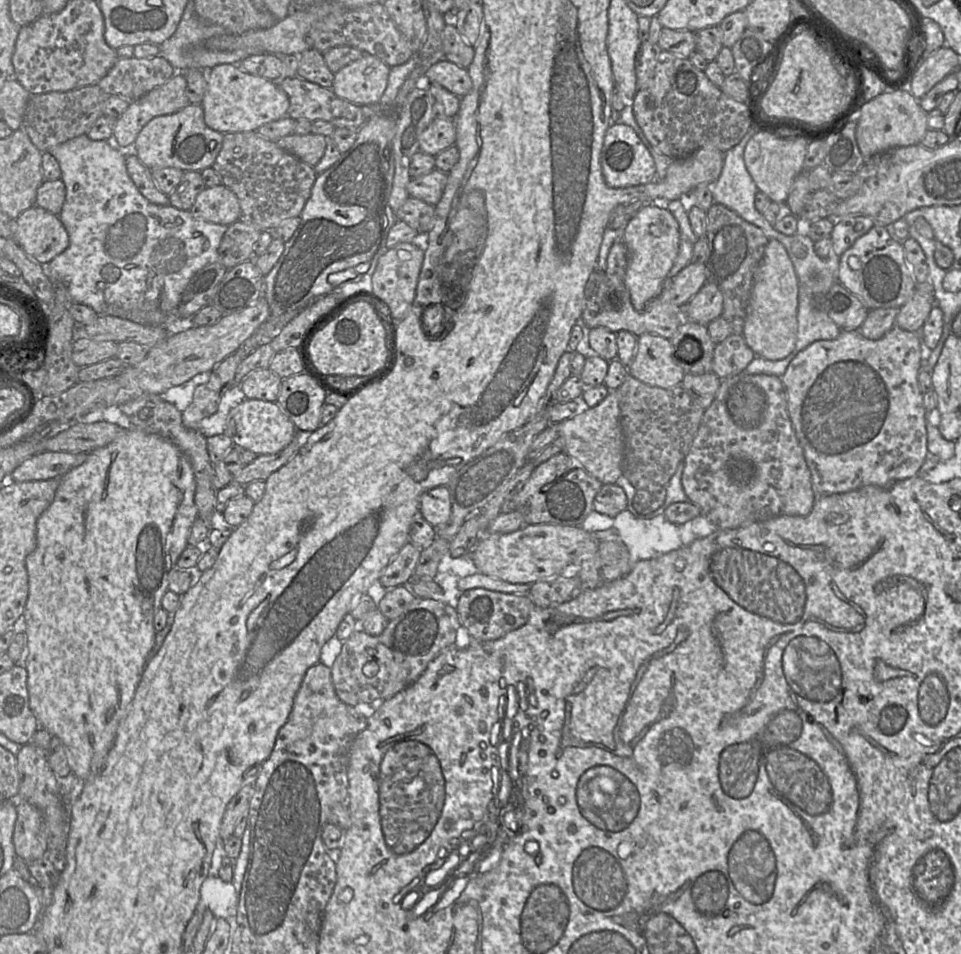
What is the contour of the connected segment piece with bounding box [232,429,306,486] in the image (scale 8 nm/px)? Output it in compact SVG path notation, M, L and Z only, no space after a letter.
M296 429L296 436L287 447L275 454L258 455L256 459L241 469L232 482L245 486L255 480L266 481L273 472L285 465L303 446L305 436L306 434L301 434Z

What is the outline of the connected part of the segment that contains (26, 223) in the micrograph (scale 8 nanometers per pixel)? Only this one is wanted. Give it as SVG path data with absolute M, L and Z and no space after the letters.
M34 205L16 220L14 240L35 262L47 265L69 246L68 233L57 215Z

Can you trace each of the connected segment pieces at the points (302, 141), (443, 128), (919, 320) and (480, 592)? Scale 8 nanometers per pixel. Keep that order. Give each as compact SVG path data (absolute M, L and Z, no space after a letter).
M312 133L307 135L290 134L277 140L276 144L314 167L324 155L327 137Z
M436 116L420 135L419 150L435 157L455 143L455 120Z
M930 282L917 285L911 298L899 309L895 325L903 330L920 333L935 304Z
M473 588L461 593L457 612L462 626L468 632L473 644L482 644L499 639L523 626L530 618L536 605L528 595L519 595Z

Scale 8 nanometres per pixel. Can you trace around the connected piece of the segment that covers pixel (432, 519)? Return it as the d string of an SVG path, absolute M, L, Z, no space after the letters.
M438 486L420 497L419 515L434 527L444 526L451 519L451 498L447 486Z

